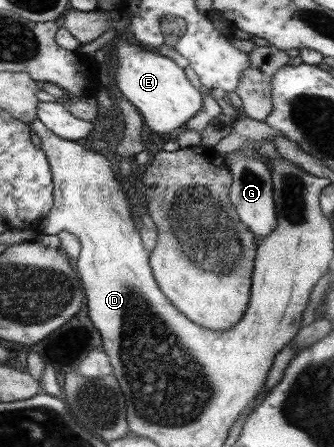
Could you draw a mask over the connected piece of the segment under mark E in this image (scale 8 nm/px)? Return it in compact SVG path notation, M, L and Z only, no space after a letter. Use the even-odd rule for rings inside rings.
M122 39L115 43L115 49L115 83L153 133L169 133L184 125L189 117L195 116L201 110L203 91L191 85L188 71L182 70L165 56L149 53Z

